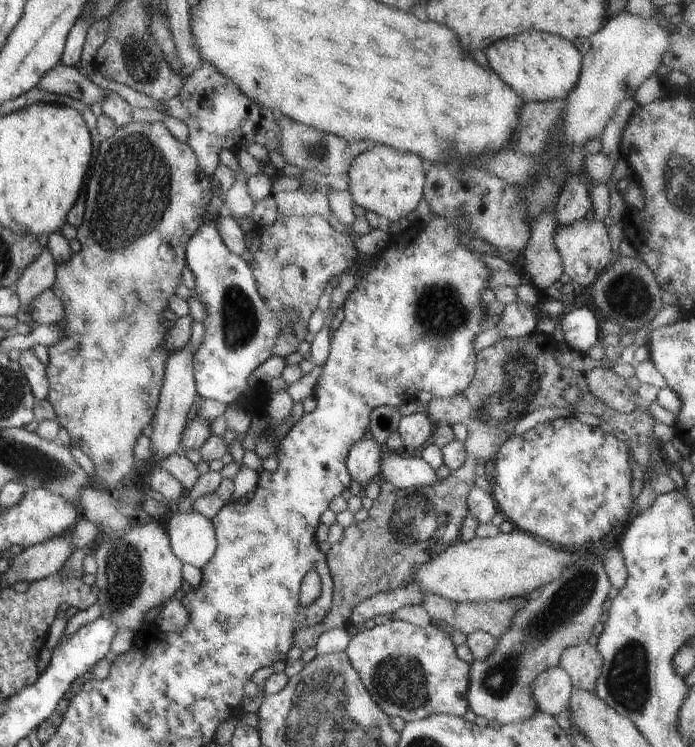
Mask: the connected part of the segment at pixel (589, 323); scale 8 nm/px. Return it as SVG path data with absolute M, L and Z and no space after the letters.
M576 308L560 317L564 343L572 351L586 352L598 341L598 322L592 310Z

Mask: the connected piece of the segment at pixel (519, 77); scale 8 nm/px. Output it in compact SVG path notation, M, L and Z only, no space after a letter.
M525 31L494 42L486 50L492 70L526 101L566 100L581 76L583 56L572 41L542 31Z

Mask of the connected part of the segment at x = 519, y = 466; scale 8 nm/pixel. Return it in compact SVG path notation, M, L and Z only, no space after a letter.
M576 417L558 418L540 424L524 434L512 434L506 442L502 444L494 457L496 463L496 475L494 485L492 487L492 496L497 503L498 511L506 514L510 518L515 527L520 528L524 532L530 532L538 539L544 538L548 544L564 550L574 550L575 548L584 548L589 545L599 545L604 537L606 537L613 528L626 525L629 521L629 514L635 505L632 499L632 469L630 468L630 455L632 447L628 442L622 442L612 434L612 432L603 432L600 427L588 426L583 424Z

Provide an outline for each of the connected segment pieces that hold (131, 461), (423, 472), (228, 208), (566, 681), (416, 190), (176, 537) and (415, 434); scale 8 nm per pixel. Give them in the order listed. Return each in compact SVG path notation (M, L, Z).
M132 121L129 125L118 127L111 138L106 138L100 144L100 154L94 162L92 176L88 180L86 188L86 214L84 224L77 231L77 239L82 245L82 250L68 260L68 262L57 265L55 269L55 282L51 287L58 299L62 300L66 315L58 324L65 332L62 340L56 345L48 348L49 362L46 365L46 372L50 385L50 392L47 399L55 410L55 419L64 427L71 440L71 446L78 446L80 450L90 456L90 460L96 466L94 477L99 481L97 488L104 488L115 491L130 476L134 475L135 455L133 452L137 439L143 435L143 430L149 426L155 411L158 407L159 395L165 376L165 363L174 351L166 351L161 348L164 334L167 330L161 325L163 318L160 313L167 308L167 302L176 298L175 291L181 283L181 273L187 267L185 262L185 251L190 238L203 226L203 216L206 208L213 198L213 190L208 177L197 164L194 152L187 143L176 139L170 130L161 122L146 123Z
M386 444L381 445L381 473L385 481L400 489L419 488L442 482L435 469L420 456L402 458L390 451Z
M241 169L235 174L232 187L224 194L225 202L221 214L230 215L236 220L245 216L245 219L250 221L255 201L247 190L248 180L249 177Z
M557 665L534 680L532 695L539 711L555 717L569 708L574 690L570 674Z
M376 144L375 148L360 154L353 162L349 171L350 181L348 191L353 202L366 211L384 216L390 222L410 217L423 198L425 188L425 174L427 165L418 154L409 151L398 151L394 147Z
M194 510L179 514L176 511L165 521L171 539L171 550L183 565L202 569L217 550L215 529Z
M420 409L410 416L401 416L397 432L401 435L403 446L416 450L430 441L433 429L430 418L425 411Z

